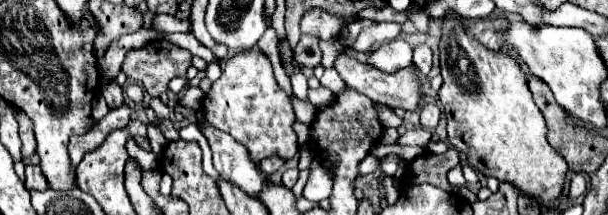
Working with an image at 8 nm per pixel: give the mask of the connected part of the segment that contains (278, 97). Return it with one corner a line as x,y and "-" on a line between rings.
258,49
240,51
226,61
222,77
214,81
206,101
202,101
202,109
214,127
230,133
248,149
254,163
268,155
290,159
298,153
298,137
292,127
296,123
292,101
276,83
270,59

